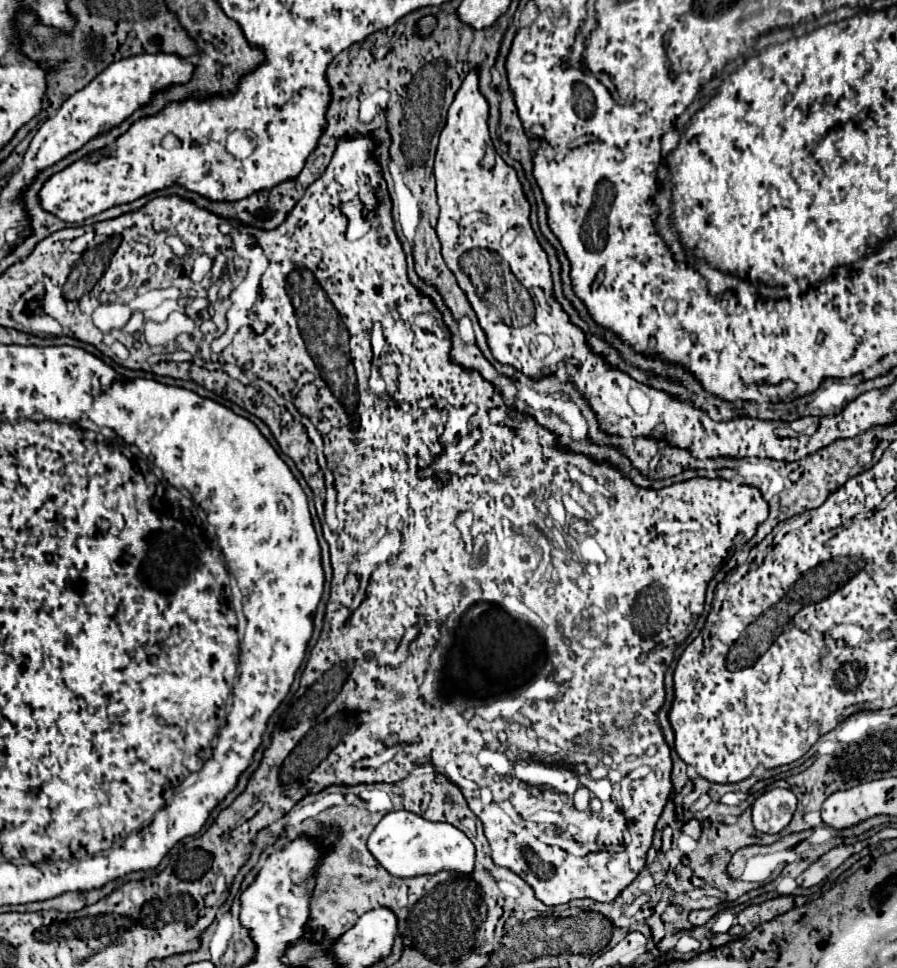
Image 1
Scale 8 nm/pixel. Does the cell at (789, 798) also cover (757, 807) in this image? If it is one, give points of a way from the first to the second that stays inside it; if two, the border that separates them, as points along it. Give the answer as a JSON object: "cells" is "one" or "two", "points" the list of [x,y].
{"cells":"one","points":[[772,799]]}

